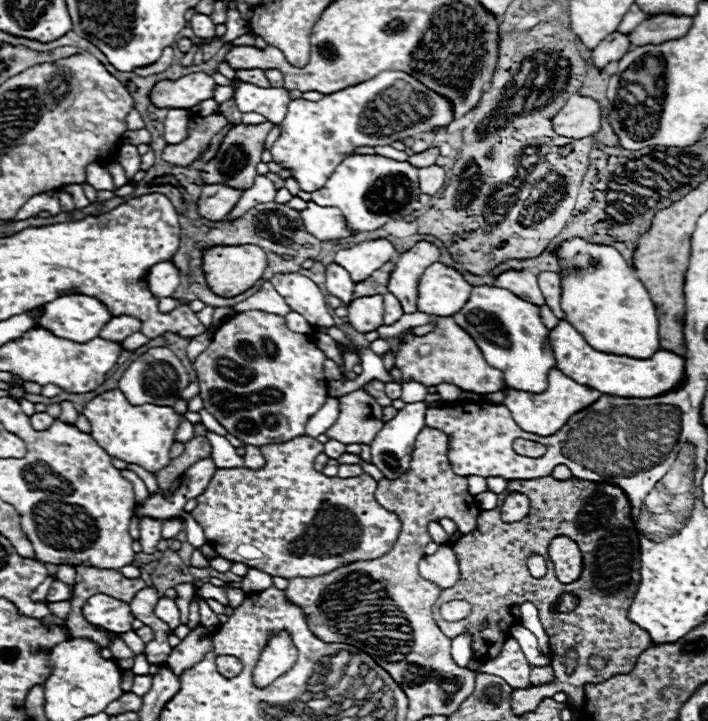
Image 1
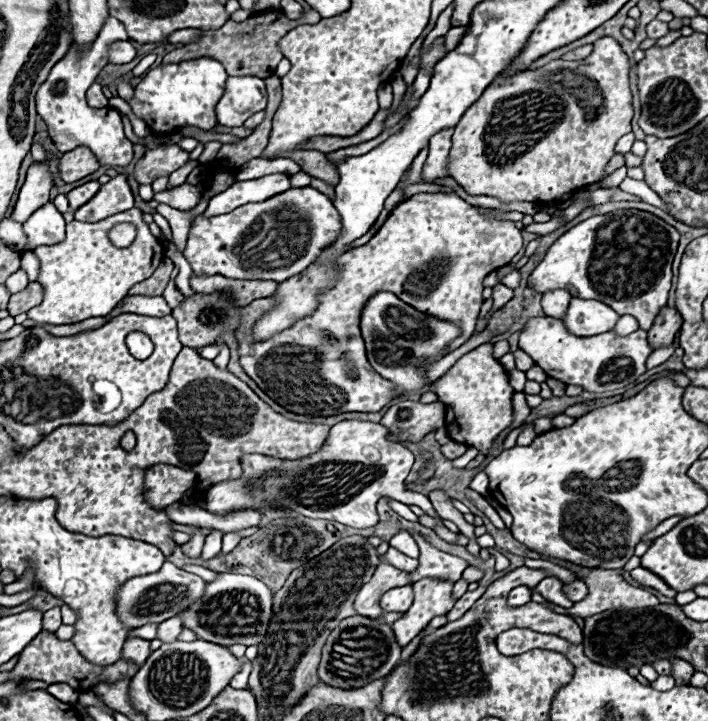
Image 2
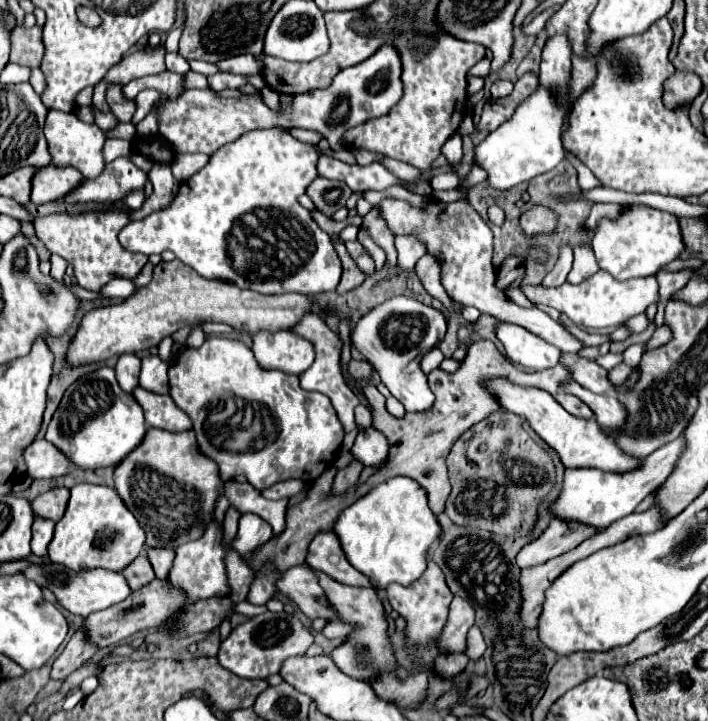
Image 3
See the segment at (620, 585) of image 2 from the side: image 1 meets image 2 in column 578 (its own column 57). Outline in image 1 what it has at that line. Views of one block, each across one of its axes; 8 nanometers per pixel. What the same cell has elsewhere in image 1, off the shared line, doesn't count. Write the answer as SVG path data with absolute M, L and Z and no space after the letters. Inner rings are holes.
M60 600L60 602L50 602L48 604L50 614L54 614L56 618L64 618L70 612L70 600Z

